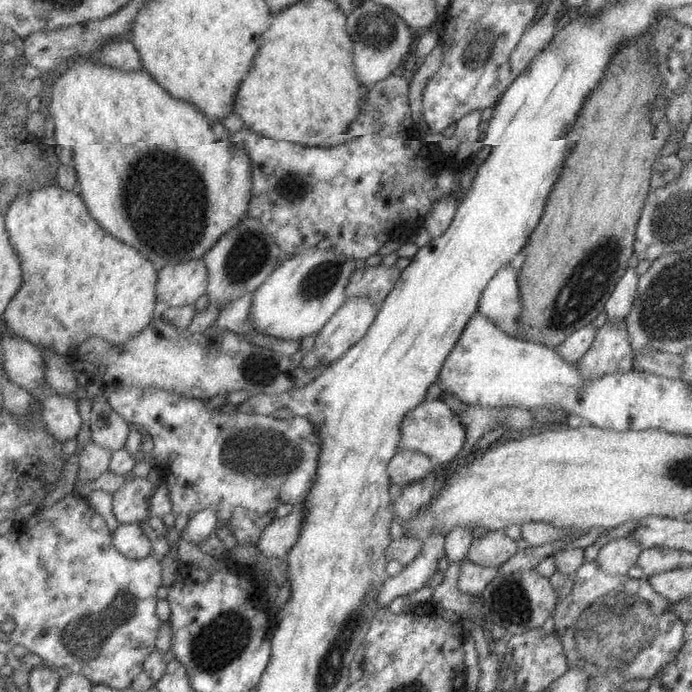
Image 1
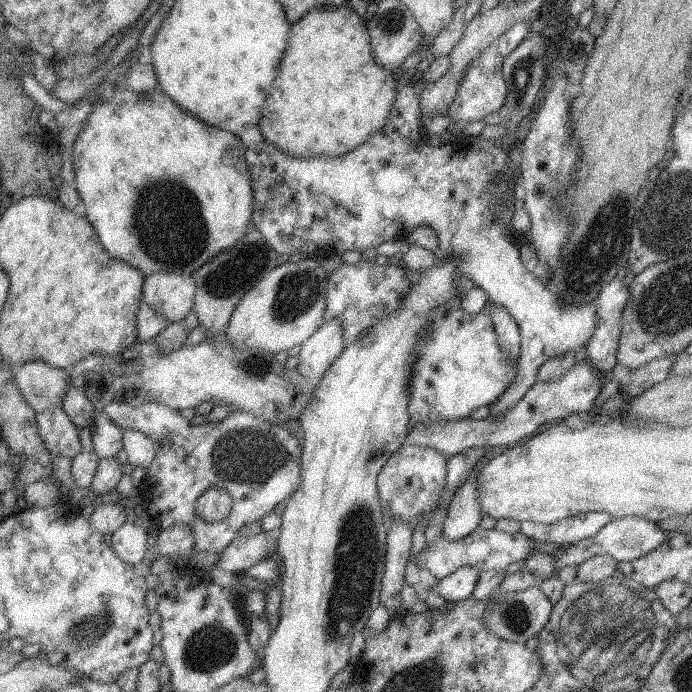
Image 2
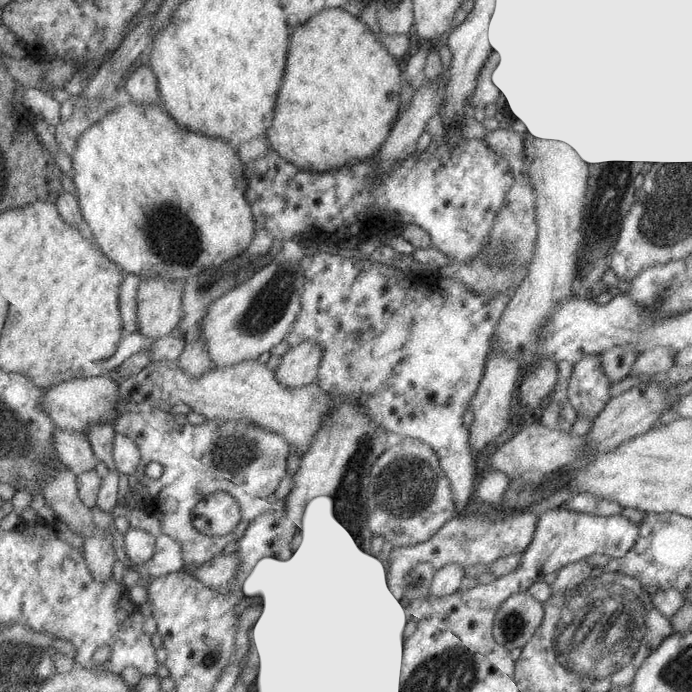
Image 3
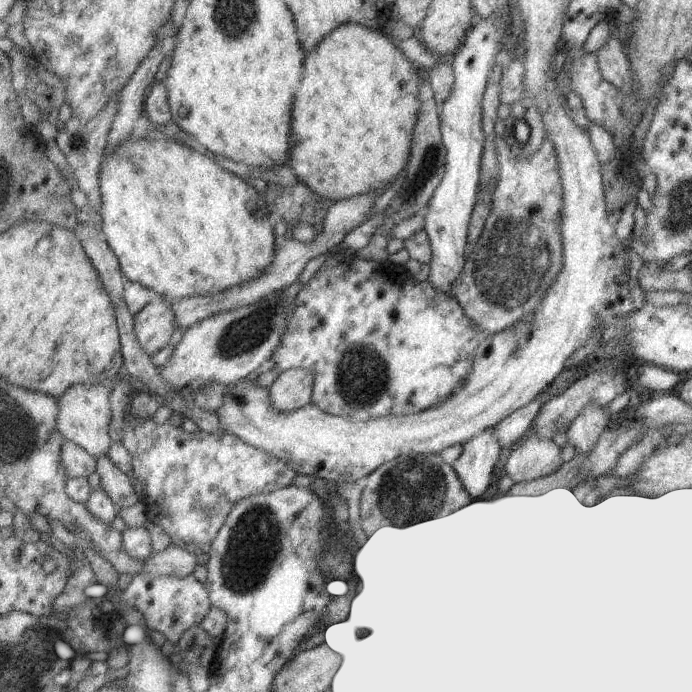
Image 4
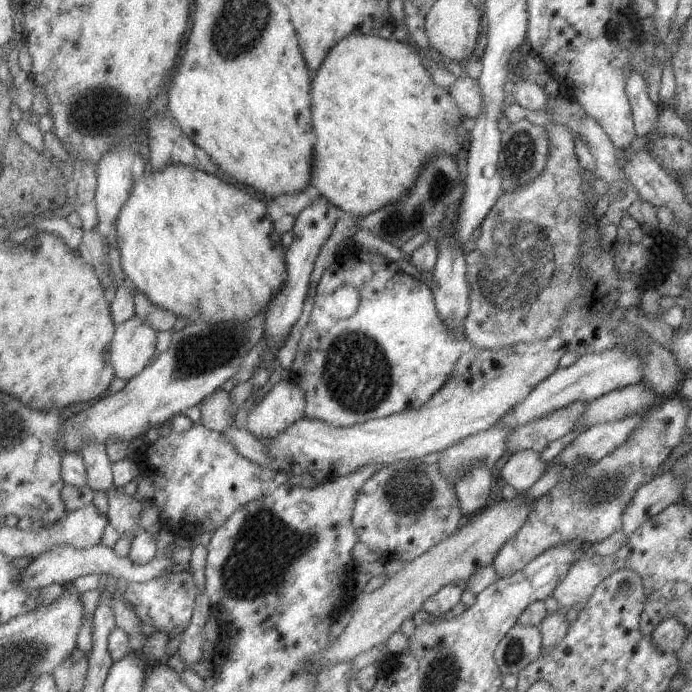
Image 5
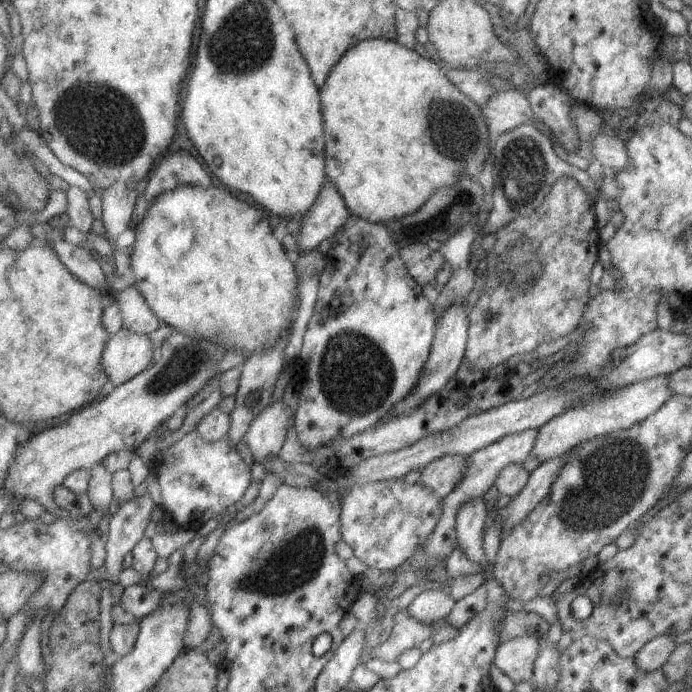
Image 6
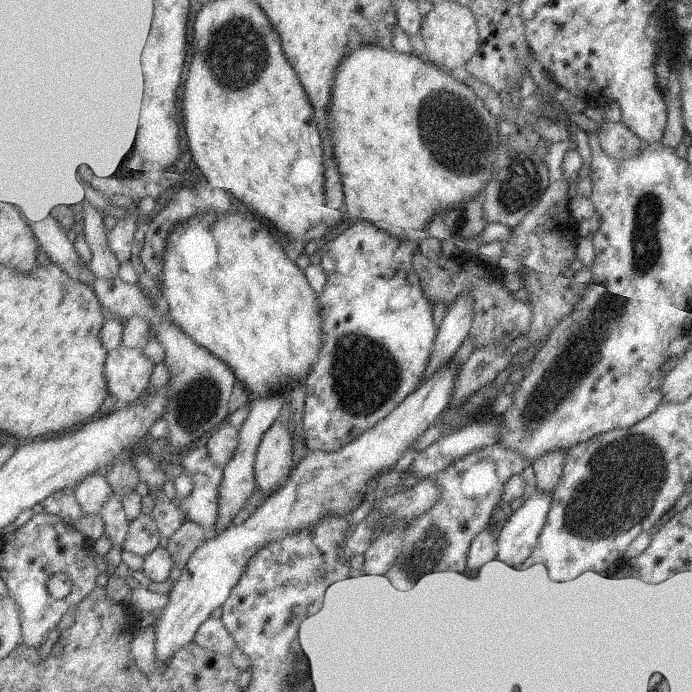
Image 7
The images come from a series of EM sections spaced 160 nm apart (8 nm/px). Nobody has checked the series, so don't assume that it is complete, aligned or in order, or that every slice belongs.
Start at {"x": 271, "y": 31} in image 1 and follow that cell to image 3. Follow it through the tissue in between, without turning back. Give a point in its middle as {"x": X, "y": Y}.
{"x": 341, "y": 99}

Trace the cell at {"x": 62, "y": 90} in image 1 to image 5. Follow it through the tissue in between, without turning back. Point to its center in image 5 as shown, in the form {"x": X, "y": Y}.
{"x": 198, "y": 247}

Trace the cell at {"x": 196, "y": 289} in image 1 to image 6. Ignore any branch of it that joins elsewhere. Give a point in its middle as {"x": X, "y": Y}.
{"x": 127, "y": 354}

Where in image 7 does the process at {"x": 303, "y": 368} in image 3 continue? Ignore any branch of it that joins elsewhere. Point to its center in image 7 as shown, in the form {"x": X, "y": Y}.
{"x": 275, "y": 461}

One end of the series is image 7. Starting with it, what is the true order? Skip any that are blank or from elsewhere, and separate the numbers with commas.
7, 6, 5, 4, 3, 2, 1

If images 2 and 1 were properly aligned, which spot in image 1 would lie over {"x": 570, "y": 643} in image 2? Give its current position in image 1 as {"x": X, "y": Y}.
{"x": 577, "y": 643}

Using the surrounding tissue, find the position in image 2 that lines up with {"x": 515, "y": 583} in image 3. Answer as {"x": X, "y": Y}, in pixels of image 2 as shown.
{"x": 522, "y": 589}

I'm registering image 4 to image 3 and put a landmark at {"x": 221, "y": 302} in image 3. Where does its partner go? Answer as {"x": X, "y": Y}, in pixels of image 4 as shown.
{"x": 228, "y": 308}

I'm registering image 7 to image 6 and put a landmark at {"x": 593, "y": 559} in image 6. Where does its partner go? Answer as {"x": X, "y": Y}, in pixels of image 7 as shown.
{"x": 604, "y": 562}

